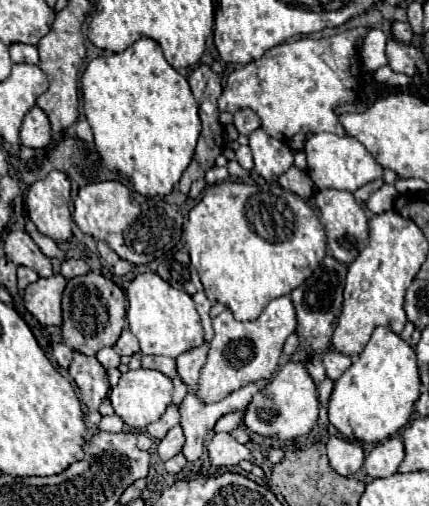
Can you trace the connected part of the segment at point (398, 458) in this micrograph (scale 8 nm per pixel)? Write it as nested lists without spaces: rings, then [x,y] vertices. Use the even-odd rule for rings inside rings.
[[[390,437],[382,443],[378,443],[366,457],[364,469],[366,473],[376,479],[376,477],[390,477],[398,471],[398,465],[404,459],[404,445],[400,437]]]

